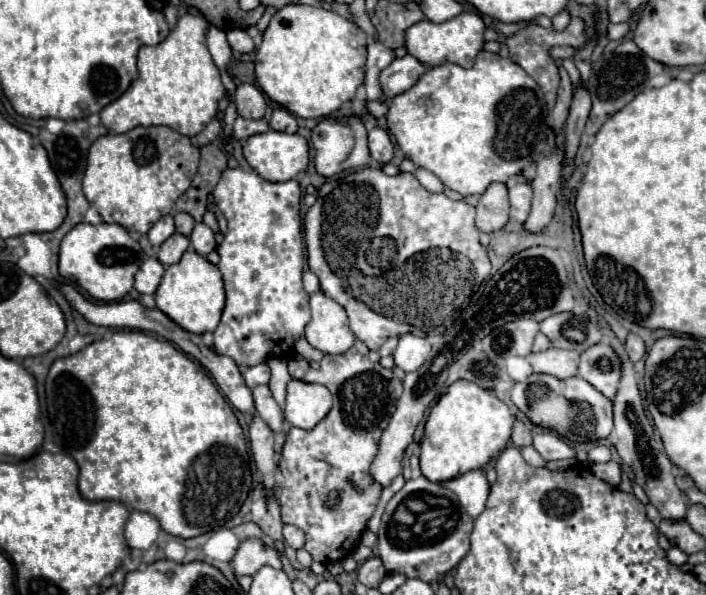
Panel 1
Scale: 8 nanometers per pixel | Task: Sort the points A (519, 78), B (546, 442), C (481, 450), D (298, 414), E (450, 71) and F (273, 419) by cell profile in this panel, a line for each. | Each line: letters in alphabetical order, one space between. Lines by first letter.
A E
B
C
D
F

